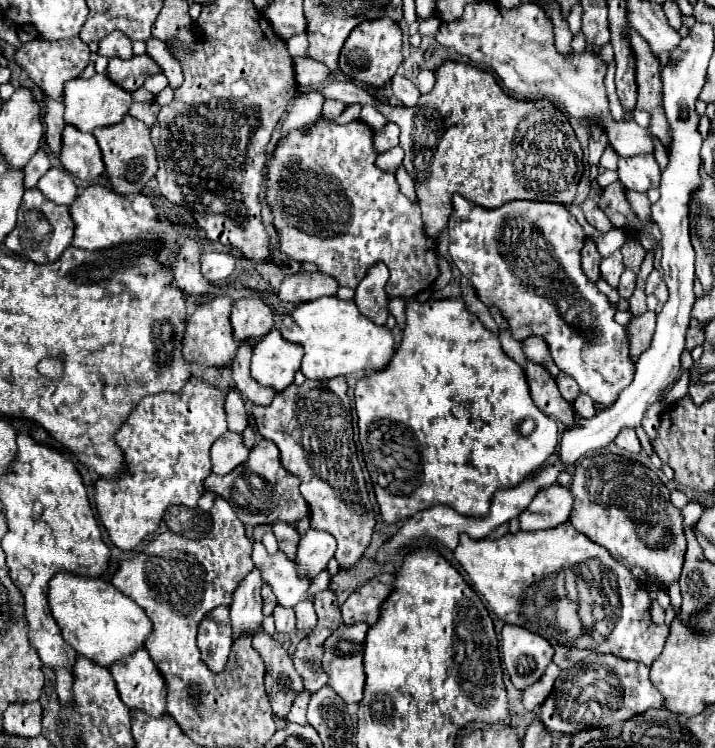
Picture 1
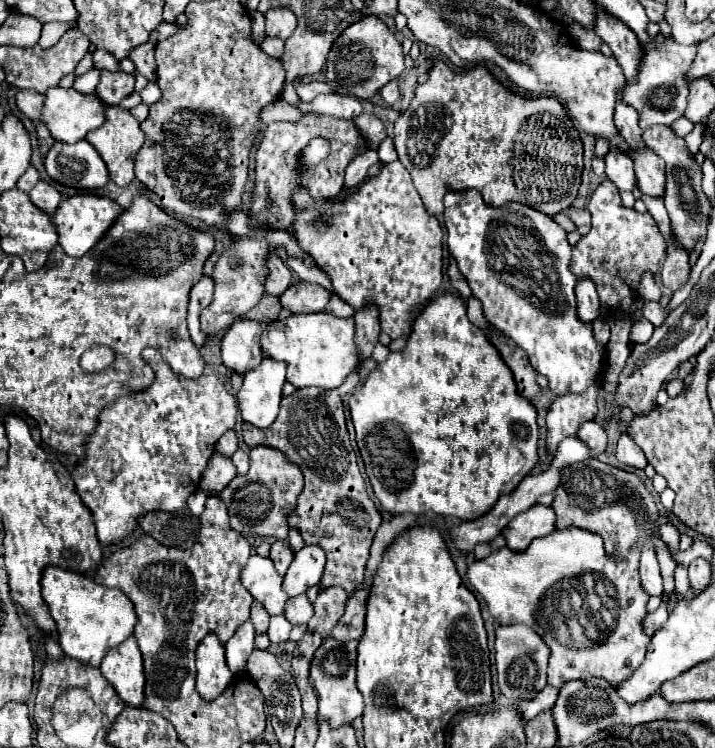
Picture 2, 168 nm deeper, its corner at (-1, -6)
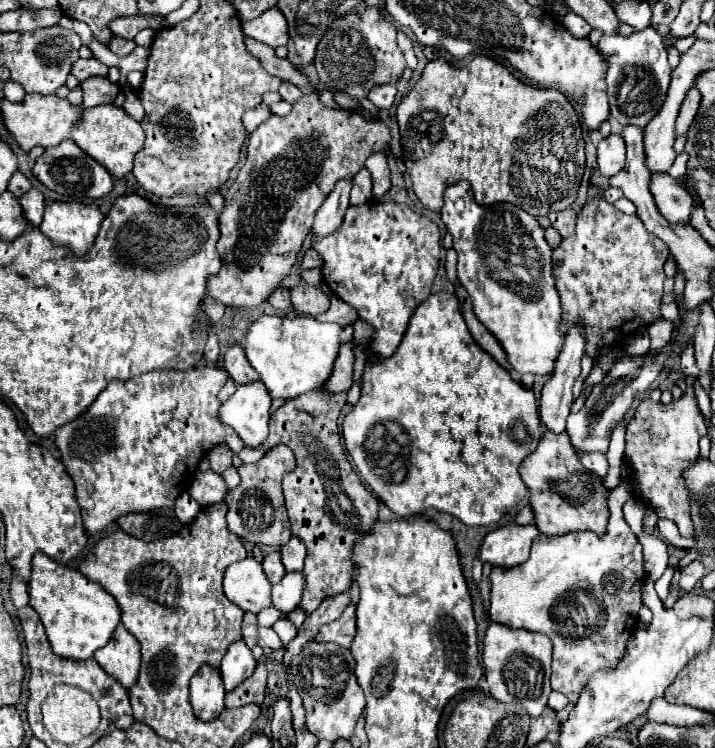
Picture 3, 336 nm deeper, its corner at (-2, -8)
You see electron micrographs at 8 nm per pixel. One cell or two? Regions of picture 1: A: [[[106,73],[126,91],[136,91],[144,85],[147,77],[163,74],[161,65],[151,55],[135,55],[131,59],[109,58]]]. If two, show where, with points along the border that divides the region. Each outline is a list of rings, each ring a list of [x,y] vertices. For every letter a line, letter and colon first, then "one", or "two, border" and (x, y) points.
A: one

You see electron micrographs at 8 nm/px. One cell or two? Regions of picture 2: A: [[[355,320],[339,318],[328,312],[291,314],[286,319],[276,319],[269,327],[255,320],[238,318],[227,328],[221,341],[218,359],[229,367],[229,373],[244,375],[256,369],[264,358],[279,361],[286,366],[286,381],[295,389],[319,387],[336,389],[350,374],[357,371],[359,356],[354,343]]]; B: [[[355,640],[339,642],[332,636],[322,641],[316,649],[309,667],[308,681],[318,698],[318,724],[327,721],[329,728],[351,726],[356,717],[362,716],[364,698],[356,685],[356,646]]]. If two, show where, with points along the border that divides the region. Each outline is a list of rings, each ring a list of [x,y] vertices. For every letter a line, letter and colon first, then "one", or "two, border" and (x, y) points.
A: two, border (265, 327), (259, 333), (258, 338), (259, 351), (264, 357)
B: one

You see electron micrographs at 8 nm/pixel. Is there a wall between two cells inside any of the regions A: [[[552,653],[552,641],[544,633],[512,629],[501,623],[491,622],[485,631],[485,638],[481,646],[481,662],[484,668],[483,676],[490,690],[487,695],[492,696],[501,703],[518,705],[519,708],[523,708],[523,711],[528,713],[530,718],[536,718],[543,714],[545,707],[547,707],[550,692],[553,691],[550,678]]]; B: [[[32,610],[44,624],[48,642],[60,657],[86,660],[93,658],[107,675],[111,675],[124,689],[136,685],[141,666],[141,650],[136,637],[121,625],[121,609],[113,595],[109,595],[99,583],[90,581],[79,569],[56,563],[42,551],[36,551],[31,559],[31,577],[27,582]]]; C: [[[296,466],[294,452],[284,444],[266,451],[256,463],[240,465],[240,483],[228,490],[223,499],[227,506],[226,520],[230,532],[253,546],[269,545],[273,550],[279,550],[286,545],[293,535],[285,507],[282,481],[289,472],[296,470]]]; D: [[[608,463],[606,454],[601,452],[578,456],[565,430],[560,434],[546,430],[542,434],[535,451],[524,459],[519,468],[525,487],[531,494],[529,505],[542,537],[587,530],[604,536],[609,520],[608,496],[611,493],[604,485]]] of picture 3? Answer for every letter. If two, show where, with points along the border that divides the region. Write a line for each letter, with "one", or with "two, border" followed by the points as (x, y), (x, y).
A: one
B: two, border (120, 623), (105, 645), (93, 653), (93, 657)
C: one
D: two, border (579, 456), (579, 461), (585, 468), (603, 478)

